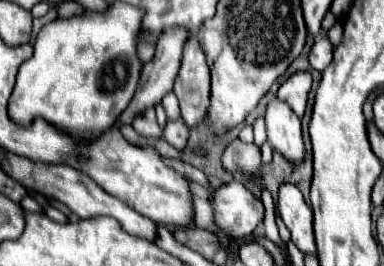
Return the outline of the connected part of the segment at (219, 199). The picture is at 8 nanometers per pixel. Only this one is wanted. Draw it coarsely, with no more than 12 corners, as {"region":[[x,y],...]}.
{"region":[[239,181],[211,193],[215,225],[231,239],[253,233],[263,203]]}

